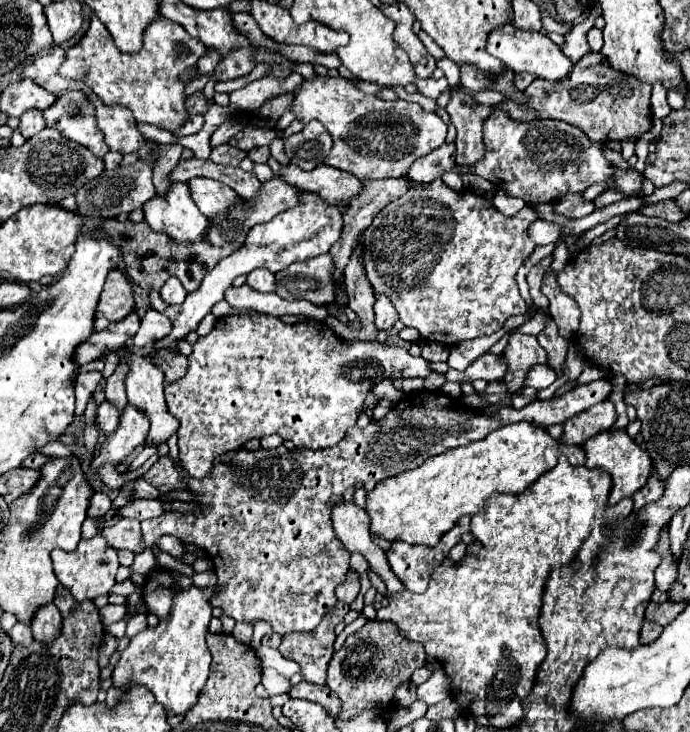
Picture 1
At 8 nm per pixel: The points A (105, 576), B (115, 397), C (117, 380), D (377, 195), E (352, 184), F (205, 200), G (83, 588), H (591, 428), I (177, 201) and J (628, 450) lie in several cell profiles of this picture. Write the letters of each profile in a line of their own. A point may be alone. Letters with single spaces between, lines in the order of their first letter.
A G
B C
D
E
F
H
I
J

